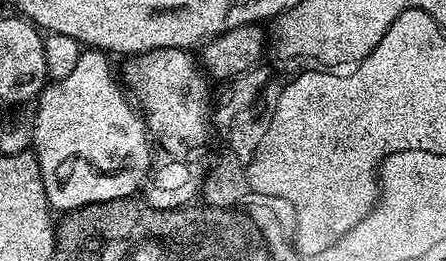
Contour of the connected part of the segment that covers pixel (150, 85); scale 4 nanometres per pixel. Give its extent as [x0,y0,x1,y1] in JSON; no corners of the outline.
[121,47,213,159]

